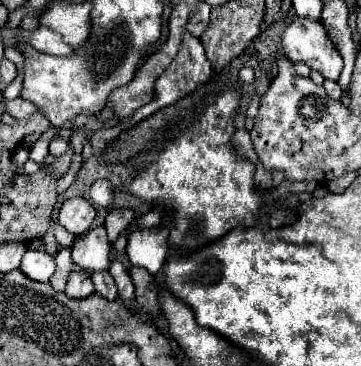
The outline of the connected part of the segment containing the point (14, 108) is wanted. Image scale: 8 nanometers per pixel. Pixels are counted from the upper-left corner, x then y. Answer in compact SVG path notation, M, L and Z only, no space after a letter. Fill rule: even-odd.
M21 97L9 101L9 103L5 105L5 111L7 111L9 115L13 115L15 119L27 119L27 117L31 117L31 115L35 115L35 113L41 113L37 105L33 105L31 101L25 101L25 99L21 99Z

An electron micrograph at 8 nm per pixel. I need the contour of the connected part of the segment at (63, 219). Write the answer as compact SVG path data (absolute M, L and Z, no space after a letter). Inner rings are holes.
M83 197L67 199L59 211L59 223L77 237L85 235L91 229L93 219L95 219L95 207Z

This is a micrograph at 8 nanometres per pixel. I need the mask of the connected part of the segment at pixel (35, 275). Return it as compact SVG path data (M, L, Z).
M29 249L23 255L23 263L21 263L21 271L35 281L49 281L51 275L55 273L55 259L51 255L47 255L45 251L39 249Z

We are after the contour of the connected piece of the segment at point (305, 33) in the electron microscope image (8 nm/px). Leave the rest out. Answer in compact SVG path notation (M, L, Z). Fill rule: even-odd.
M295 19L283 33L285 57L293 63L301 61L319 71L325 79L337 81L343 69L343 59L331 43L321 21Z

